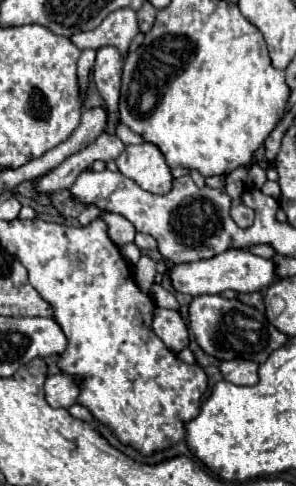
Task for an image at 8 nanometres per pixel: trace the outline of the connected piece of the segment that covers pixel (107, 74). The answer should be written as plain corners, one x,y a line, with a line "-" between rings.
104,46
96,52
94,84
108,106
110,134
114,134
114,124
118,120
118,96
120,96
120,76
122,76
122,56
116,48

